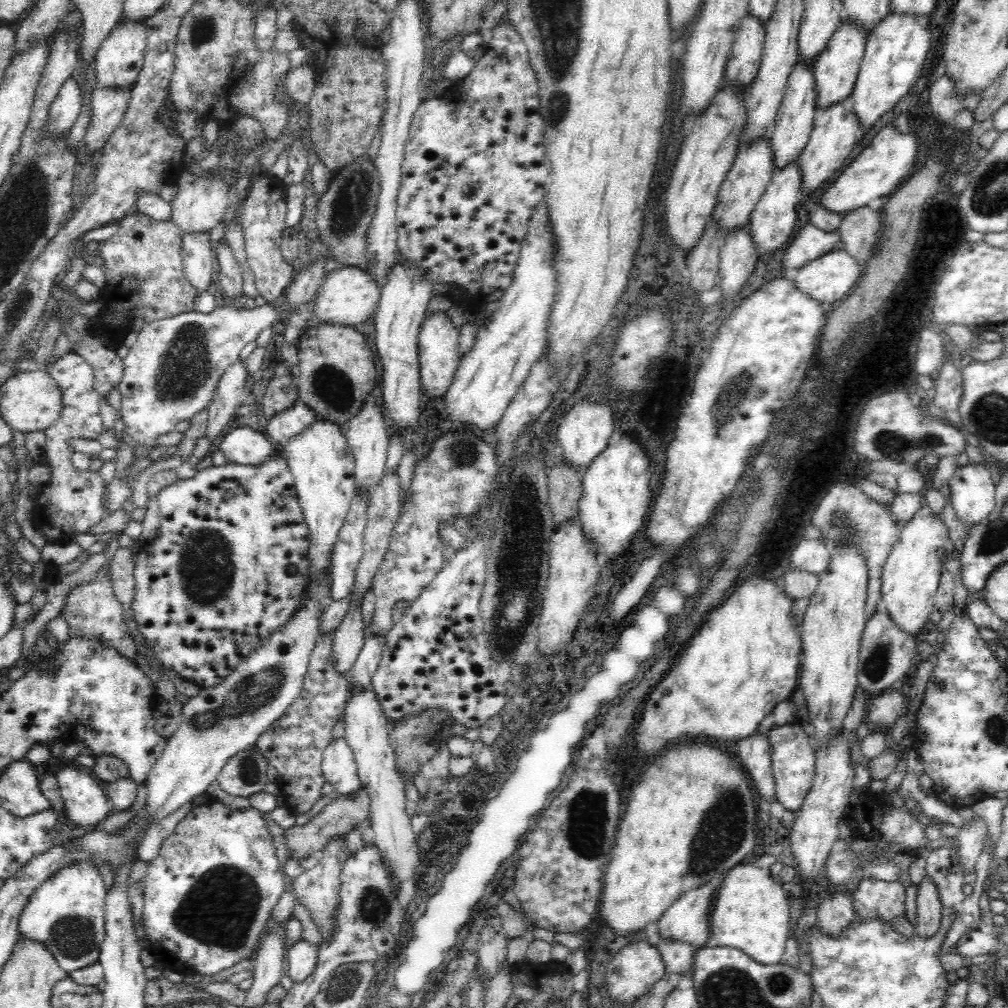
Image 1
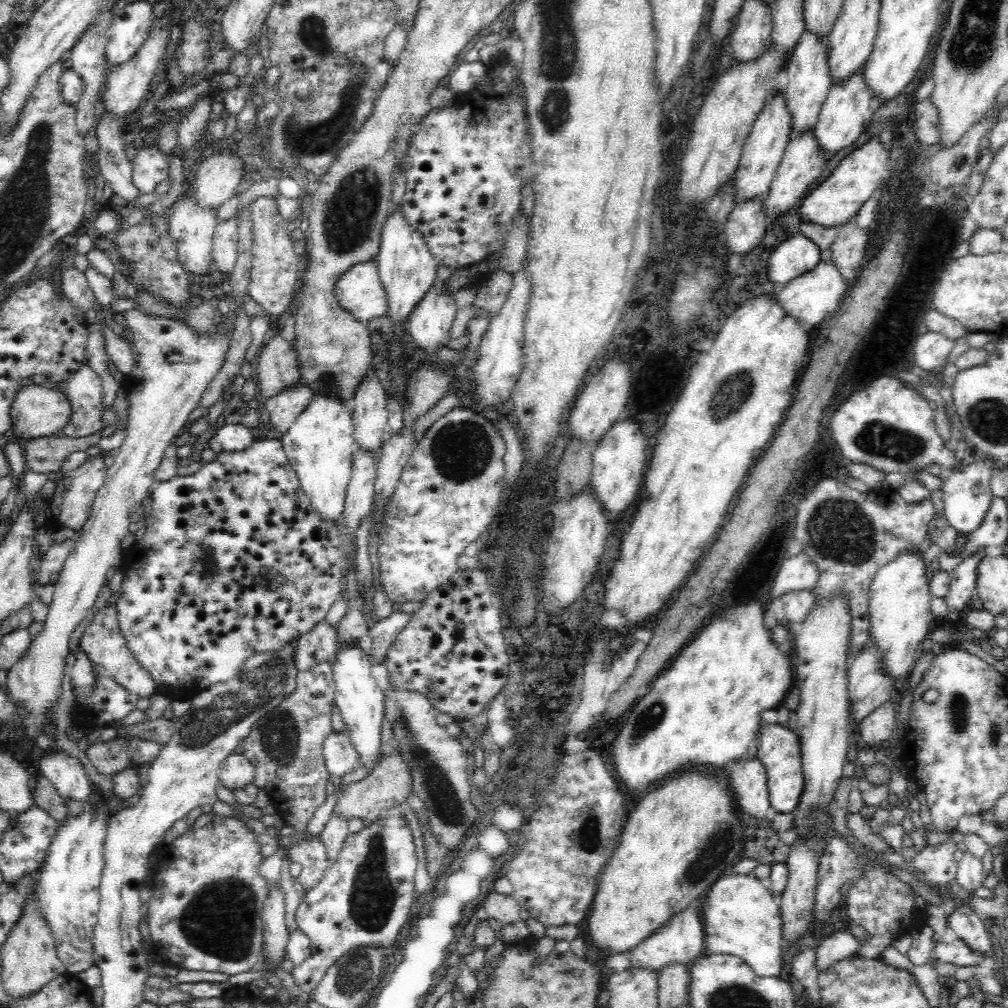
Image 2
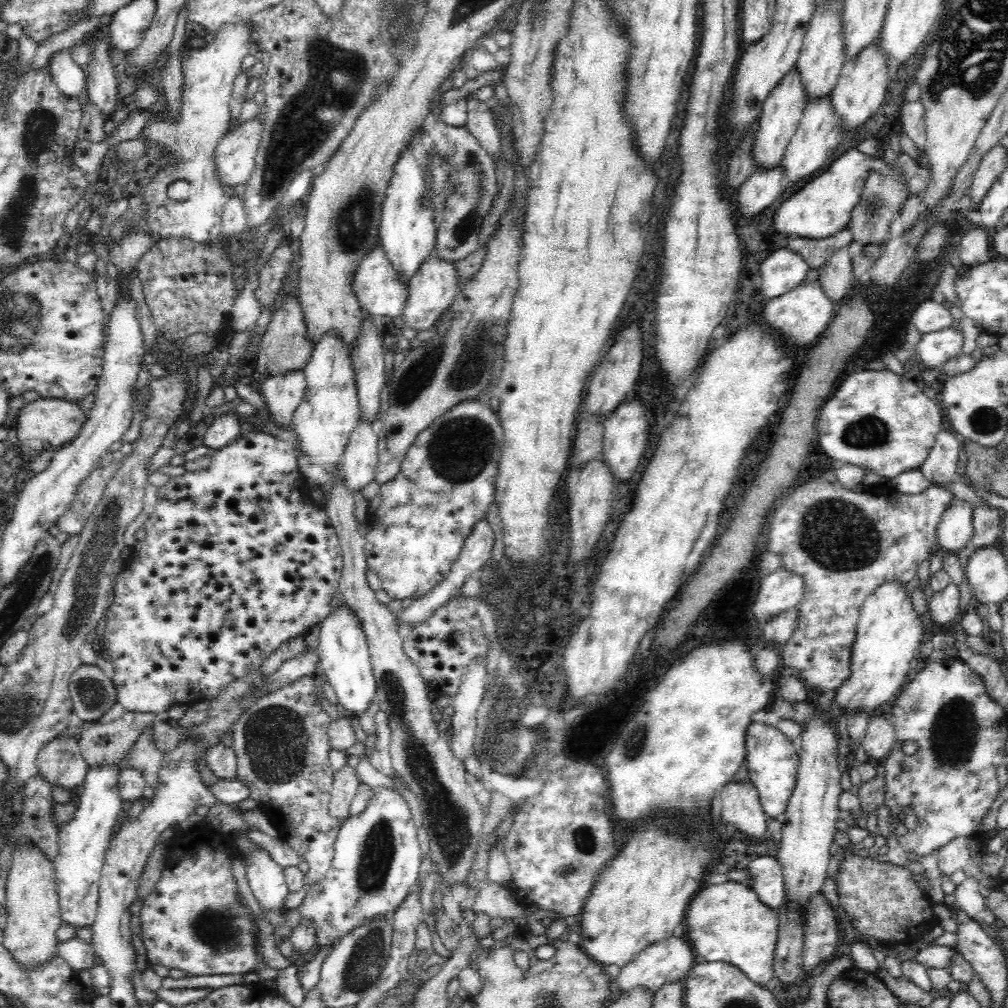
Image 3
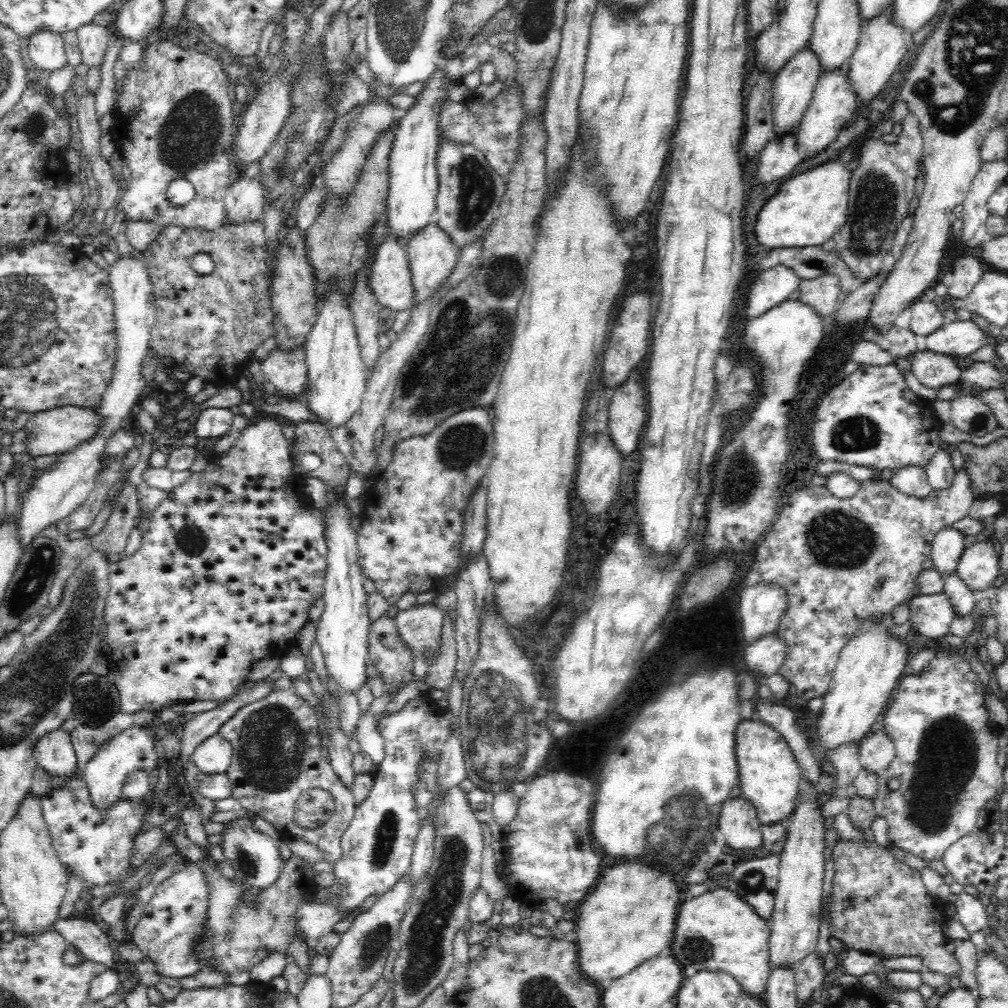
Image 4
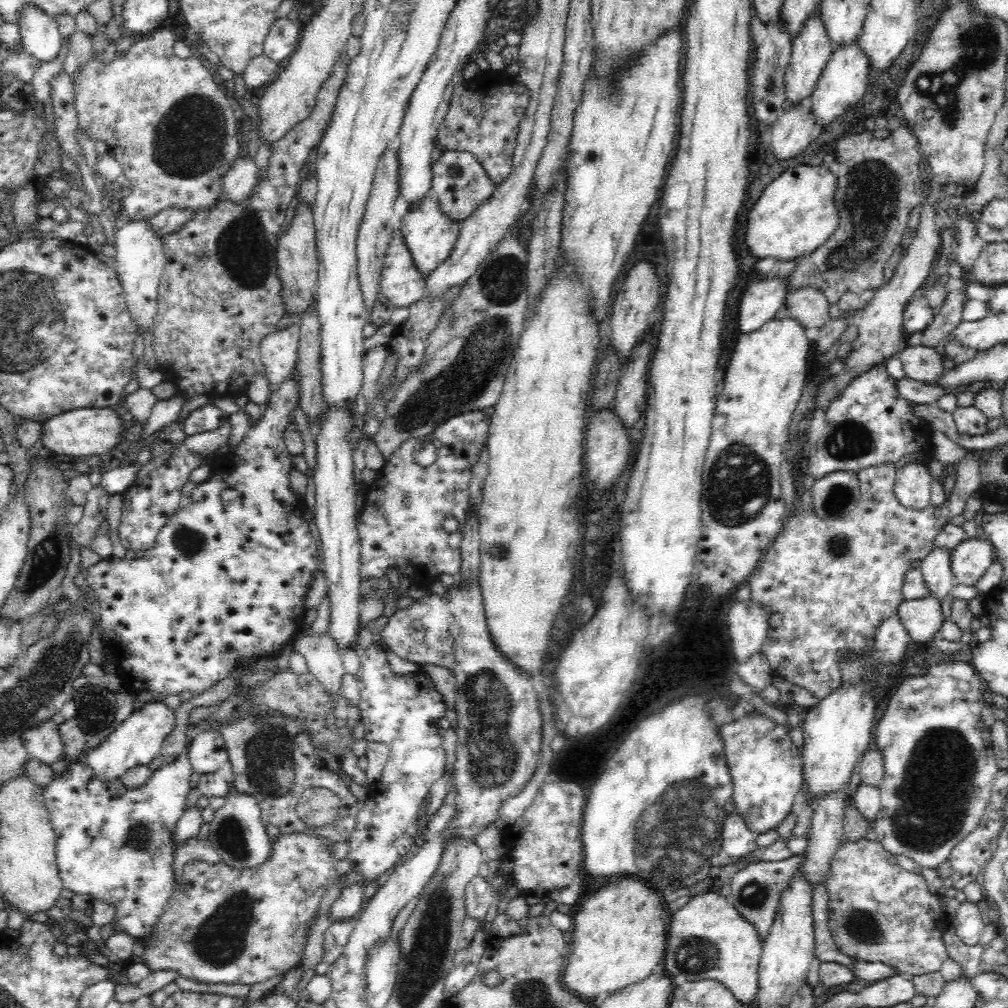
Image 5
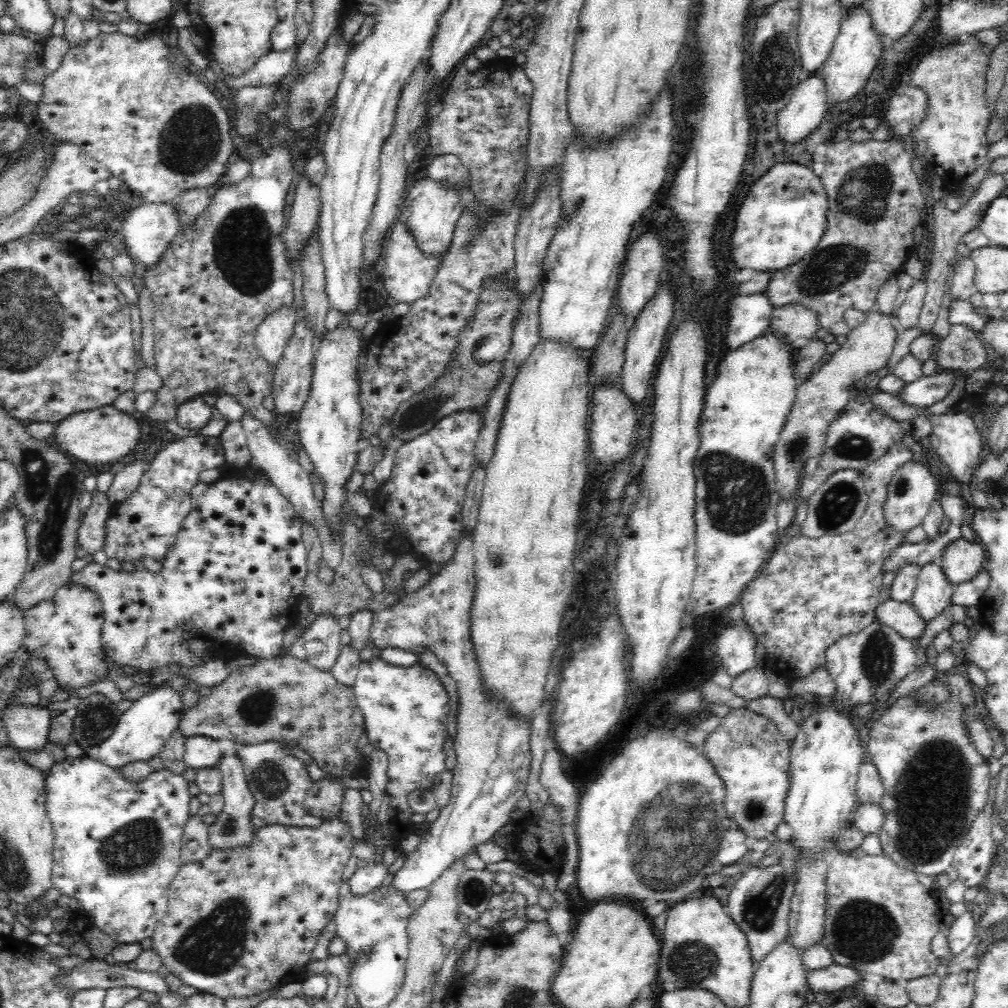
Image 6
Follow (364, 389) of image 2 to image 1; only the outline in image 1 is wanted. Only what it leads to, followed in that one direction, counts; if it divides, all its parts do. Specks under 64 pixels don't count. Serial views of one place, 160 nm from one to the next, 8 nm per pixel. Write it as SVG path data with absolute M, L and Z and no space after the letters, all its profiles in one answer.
M364 400L360 410L352 418L348 418L342 427L345 431L348 446L355 458L355 486L364 490L366 488L372 489L375 484L380 482L380 478L384 474L386 469L386 450L388 450L388 425L382 415L380 406L374 402Z

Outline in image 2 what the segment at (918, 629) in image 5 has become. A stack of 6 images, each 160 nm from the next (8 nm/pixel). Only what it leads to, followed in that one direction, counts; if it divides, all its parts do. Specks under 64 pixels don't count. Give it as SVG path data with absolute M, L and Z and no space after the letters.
M984 552L966 558L949 573L950 585L948 595L944 598L949 612L962 611L970 603L976 590L976 572L978 564L985 558Z

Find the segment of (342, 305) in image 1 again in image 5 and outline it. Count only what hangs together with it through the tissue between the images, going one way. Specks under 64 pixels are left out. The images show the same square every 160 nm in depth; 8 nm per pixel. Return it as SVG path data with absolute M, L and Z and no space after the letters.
M401 229L394 230L383 262L381 293L396 306L408 306L424 296L427 278L418 272Z

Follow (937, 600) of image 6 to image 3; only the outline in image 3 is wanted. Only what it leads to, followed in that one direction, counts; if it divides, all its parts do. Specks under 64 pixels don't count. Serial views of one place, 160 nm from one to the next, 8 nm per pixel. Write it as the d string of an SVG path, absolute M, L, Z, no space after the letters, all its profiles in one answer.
M954 499L937 524L937 539L940 551L961 556L973 536L972 507L962 499Z

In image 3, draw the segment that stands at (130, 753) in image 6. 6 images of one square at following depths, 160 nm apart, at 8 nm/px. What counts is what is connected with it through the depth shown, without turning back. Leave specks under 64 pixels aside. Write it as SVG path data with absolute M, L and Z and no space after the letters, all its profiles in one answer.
M127 756L118 764L88 765L88 772L82 782L85 789L80 796L78 812L59 830L59 855L53 860L57 891L62 920L74 928L91 926L96 920L99 880L105 863L105 850L110 842L112 826L116 824L116 818L122 810L123 798L118 788L119 776L126 767Z

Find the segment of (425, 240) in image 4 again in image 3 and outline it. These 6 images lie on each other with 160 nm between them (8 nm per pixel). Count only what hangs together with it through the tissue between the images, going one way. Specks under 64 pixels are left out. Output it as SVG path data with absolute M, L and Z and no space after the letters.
M432 248L430 256L418 266L418 270L412 274L409 282L409 293L403 310L403 321L415 329L432 329L434 322L440 318L440 314L446 310L452 302L452 298L459 293L458 273L454 262L442 260L435 248Z

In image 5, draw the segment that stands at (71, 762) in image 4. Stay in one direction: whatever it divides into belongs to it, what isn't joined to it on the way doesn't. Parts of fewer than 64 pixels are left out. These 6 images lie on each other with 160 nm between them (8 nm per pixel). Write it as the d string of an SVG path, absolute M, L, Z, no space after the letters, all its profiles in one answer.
M52 719L30 726L22 736L22 745L28 751L29 758L52 764L63 755L62 741L58 736L58 723Z

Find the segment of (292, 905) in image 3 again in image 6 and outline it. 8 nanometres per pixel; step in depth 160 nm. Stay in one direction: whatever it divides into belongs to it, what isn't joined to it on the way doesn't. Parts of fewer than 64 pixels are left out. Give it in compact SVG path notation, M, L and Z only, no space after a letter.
M266 741L236 747L236 753L242 761L244 774L255 801L251 815L261 818L266 825L321 826L320 821L310 816L303 805L313 781L304 769L302 760L286 753L283 745L278 741Z

